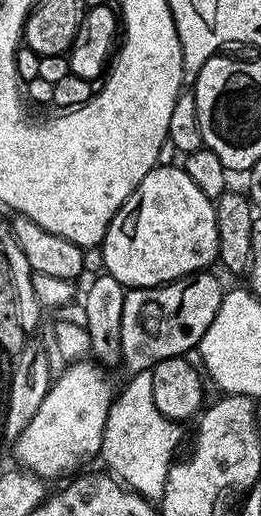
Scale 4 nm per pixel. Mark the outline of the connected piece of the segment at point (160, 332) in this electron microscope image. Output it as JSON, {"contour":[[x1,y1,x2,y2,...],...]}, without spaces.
{"contour":[[200,272,181,278,178,282,168,282,165,286,128,289,124,300,124,314,121,316,122,365,127,365,131,372,147,372,161,360,186,355,186,350,194,351,201,336,205,336,205,328,213,324,213,316,217,316,217,308,224,293,225,286,211,272]]}

